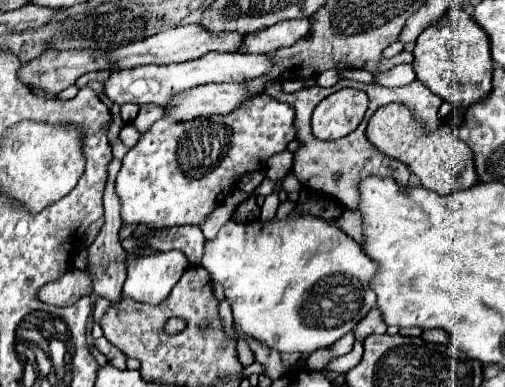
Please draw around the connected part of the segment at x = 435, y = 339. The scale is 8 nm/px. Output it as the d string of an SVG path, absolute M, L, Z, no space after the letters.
M429 329L429 331L423 331L421 337L423 337L427 343L441 343L441 345L449 343L449 335L447 335L443 329Z

